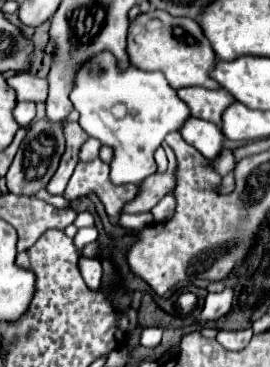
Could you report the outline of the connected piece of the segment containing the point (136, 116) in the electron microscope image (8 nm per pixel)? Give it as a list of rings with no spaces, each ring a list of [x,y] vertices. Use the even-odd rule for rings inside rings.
[[[102,52],[82,66],[70,100],[80,112],[78,122],[88,136],[114,148],[114,160],[110,162],[110,180],[114,184],[140,184],[146,176],[154,174],[157,170],[154,150],[164,142],[166,134],[178,132],[186,118],[190,118],[186,102],[170,88],[164,74],[144,72],[136,66],[122,72],[110,52]]]

